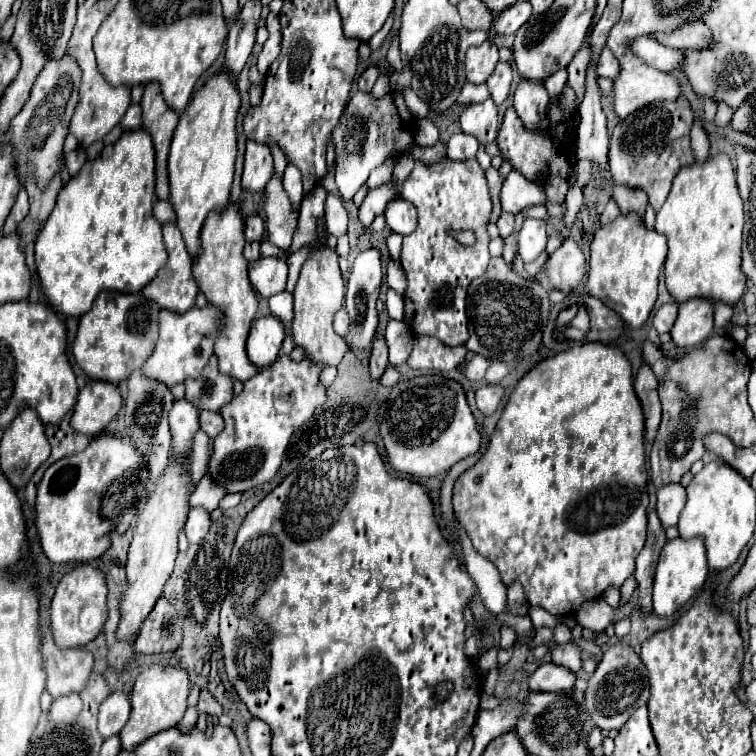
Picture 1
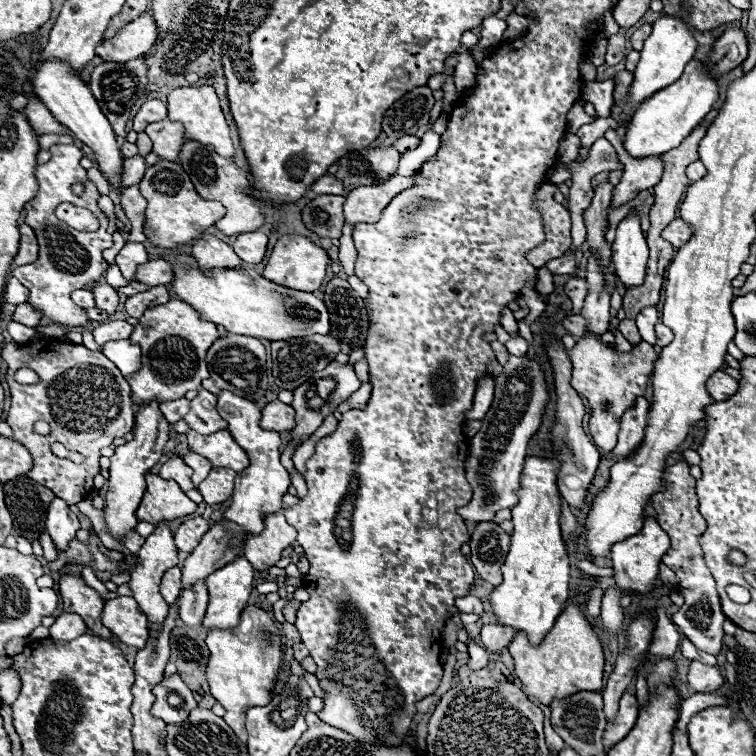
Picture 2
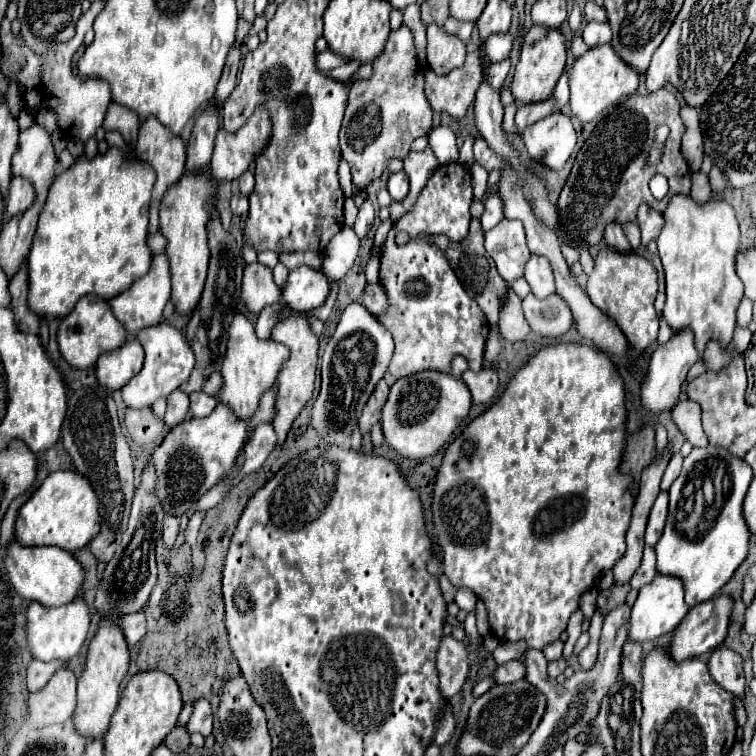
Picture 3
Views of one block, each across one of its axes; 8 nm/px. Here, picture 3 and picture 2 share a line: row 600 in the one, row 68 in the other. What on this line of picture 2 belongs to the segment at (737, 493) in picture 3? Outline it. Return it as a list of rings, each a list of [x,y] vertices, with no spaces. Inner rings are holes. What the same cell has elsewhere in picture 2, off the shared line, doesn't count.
[[[692,60],[686,64],[684,74],[670,86],[662,88],[660,92],[652,94],[632,116],[624,148],[634,158],[646,158],[646,156],[660,156],[672,148],[676,148],[696,126],[698,122],[712,110],[712,104],[718,100],[718,86],[712,76],[706,74],[706,68],[700,60]]]

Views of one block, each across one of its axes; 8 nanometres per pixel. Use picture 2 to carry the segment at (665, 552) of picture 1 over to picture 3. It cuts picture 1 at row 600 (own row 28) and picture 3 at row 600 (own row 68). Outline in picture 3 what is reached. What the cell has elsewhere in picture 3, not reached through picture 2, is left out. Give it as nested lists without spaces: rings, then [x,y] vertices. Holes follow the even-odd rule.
[[[656,576],[648,586],[640,588],[638,598],[632,606],[632,616],[630,616],[630,630],[628,638],[632,642],[648,642],[656,640],[662,634],[668,634],[680,624],[680,620],[686,616],[688,606],[684,604],[684,588],[680,580],[672,580],[672,576]]]

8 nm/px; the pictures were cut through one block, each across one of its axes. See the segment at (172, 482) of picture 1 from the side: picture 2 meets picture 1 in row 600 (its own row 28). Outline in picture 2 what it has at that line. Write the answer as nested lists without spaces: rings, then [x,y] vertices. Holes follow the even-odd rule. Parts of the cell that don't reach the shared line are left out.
[[[146,12],[144,16],[120,28],[114,38],[104,40],[100,46],[96,46],[96,54],[104,62],[106,60],[132,60],[136,56],[144,56],[144,52],[152,48],[156,38],[158,38],[156,22]]]

